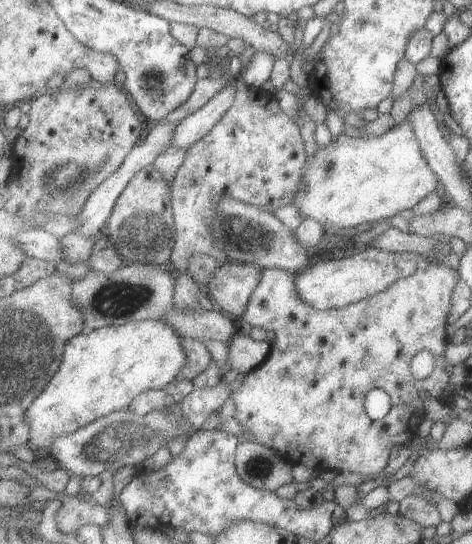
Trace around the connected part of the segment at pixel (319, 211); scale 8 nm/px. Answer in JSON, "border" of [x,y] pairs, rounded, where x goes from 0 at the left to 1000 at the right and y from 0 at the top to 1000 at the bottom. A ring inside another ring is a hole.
{"border":[[[864,213],[858,224],[837,230],[805,252],[797,243],[782,243],[780,252],[765,254],[742,252],[727,244],[708,252],[699,267],[676,270],[674,278],[655,289],[623,377],[633,384],[642,403],[678,406],[689,419],[697,414],[718,421],[739,421],[850,393],[858,386],[873,384],[926,347],[932,347],[932,327],[903,296],[900,281],[890,274],[890,263],[877,248],[877,235],[869,230]]]}

